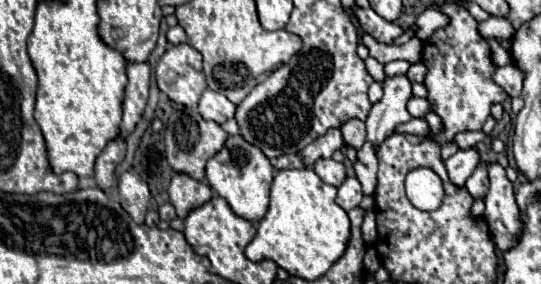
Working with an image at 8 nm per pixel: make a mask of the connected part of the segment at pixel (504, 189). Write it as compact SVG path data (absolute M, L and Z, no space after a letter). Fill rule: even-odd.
M492 163L488 167L488 177L492 188L488 189L485 197L484 219L490 227L490 235L498 249L506 251L512 245L516 245L522 223L520 223L520 211L514 199L512 183L506 179L506 171L502 165Z

